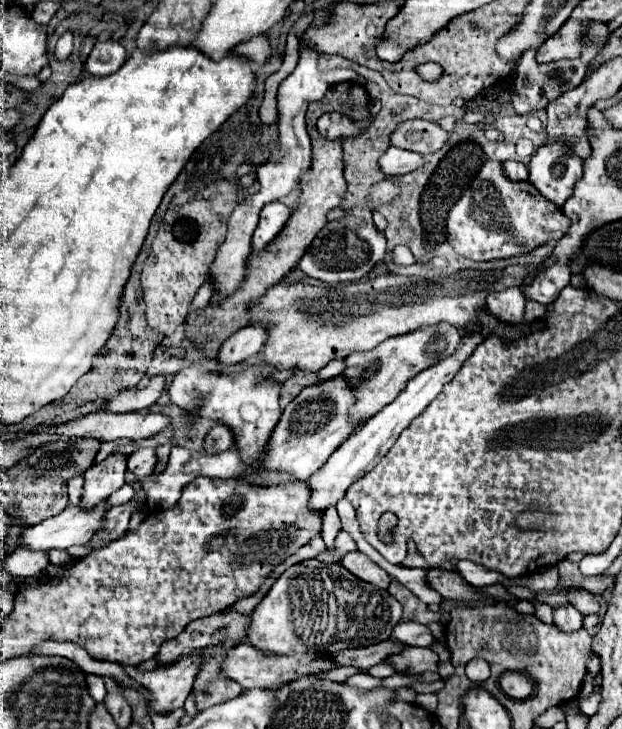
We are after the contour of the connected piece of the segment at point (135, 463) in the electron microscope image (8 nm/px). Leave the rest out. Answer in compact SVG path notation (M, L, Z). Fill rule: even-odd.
M136 449L134 453L128 455L128 471L138 481L150 477L154 471L154 465L156 465L154 449Z

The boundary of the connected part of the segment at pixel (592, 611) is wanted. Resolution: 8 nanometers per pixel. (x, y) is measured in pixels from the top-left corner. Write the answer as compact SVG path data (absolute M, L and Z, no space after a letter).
M570 591L566 593L570 603L582 613L582 615L600 615L600 605L594 601L592 593L588 591Z

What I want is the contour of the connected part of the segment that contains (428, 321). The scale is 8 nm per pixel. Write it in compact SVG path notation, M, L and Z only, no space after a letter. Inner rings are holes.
M542 265L538 267L508 267L508 269L492 269L492 271L478 271L478 269L462 269L462 271L454 271L454 273L446 273L446 275L436 275L432 279L422 279L422 277L400 277L400 275L378 275L374 279L368 279L368 281L352 281L352 283L338 283L338 285L306 285L306 283L278 283L274 285L272 289L266 291L266 295L262 297L262 301L256 301L252 307L250 307L250 321L262 321L262 317L270 317L270 337L266 341L266 345L262 347L262 359L264 363L270 363L272 367L276 367L278 371L282 369L308 369L308 371L320 371L324 365L328 365L332 359L336 357L348 357L350 353L354 351L370 351L374 349L378 343L382 343L384 339L388 337L398 337L398 335L406 335L406 333L412 333L416 329L424 329L424 327L436 327L438 323L450 323L452 327L456 329L462 329L462 331L468 331L476 325L478 321L478 315L484 311L484 299L488 293L498 293L498 291L504 291L508 287L522 287L522 279L526 275L534 275L536 269L542 269Z

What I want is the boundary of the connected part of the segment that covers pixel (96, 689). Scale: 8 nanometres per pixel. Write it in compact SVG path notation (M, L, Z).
M90 675L90 695L94 697L96 703L104 703L106 687L104 687L102 677L98 677L98 675Z

